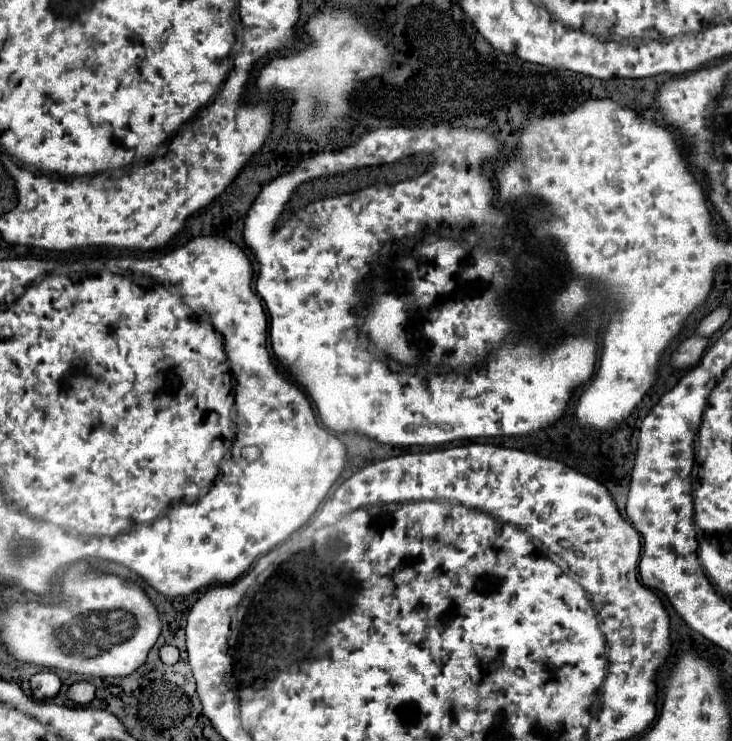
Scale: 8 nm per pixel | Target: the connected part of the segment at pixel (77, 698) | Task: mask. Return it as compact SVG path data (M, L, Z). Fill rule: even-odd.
M78 681L74 685L70 685L68 689L68 699L76 705L88 705L94 699L94 691L96 687L88 681Z

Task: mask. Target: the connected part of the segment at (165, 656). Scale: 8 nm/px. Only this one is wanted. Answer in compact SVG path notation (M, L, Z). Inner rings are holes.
M164 645L160 649L160 659L166 663L166 665L174 665L178 659L180 659L180 651L174 647L174 645Z

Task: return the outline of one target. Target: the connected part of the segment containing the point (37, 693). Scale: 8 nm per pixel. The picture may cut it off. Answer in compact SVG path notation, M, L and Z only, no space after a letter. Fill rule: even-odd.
M42 671L36 673L30 679L30 687L32 687L32 697L36 701L44 701L44 699L52 699L58 691L60 691L60 677L52 671Z

